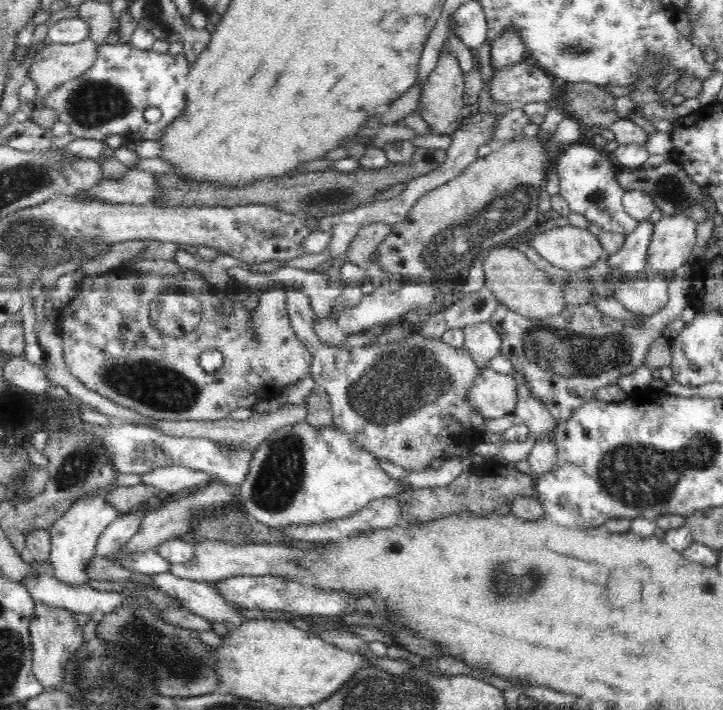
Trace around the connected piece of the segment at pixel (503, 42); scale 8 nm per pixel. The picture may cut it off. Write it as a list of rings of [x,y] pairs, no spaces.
[[[513,28],[504,30],[493,43],[491,43],[491,66],[493,70],[502,70],[506,66],[518,64],[527,55],[524,41]]]

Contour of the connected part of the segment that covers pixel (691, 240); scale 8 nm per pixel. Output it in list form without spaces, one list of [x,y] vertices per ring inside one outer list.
[[[683,214],[662,215],[654,225],[647,248],[647,266],[671,280],[674,272],[687,263],[696,244],[697,223]]]

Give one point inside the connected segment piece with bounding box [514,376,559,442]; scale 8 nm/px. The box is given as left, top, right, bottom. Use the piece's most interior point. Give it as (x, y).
(533, 413)

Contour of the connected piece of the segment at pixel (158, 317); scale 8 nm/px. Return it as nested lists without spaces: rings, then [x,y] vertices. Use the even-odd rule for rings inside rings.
[[[166,293],[151,302],[150,320],[163,336],[180,338],[199,326],[202,311],[194,293]]]

